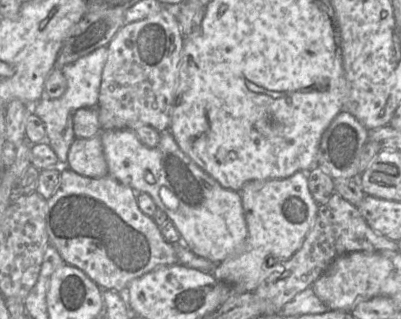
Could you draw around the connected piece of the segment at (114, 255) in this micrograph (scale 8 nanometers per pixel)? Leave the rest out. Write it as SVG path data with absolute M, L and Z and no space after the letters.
M69 168L62 169L59 185L52 197L47 200L48 245L57 250L65 264L83 271L102 290L127 290L132 280L158 267L178 264L174 245L164 239L160 227L152 217L139 209L136 197L137 193L134 190L122 185L110 175L89 178Z

